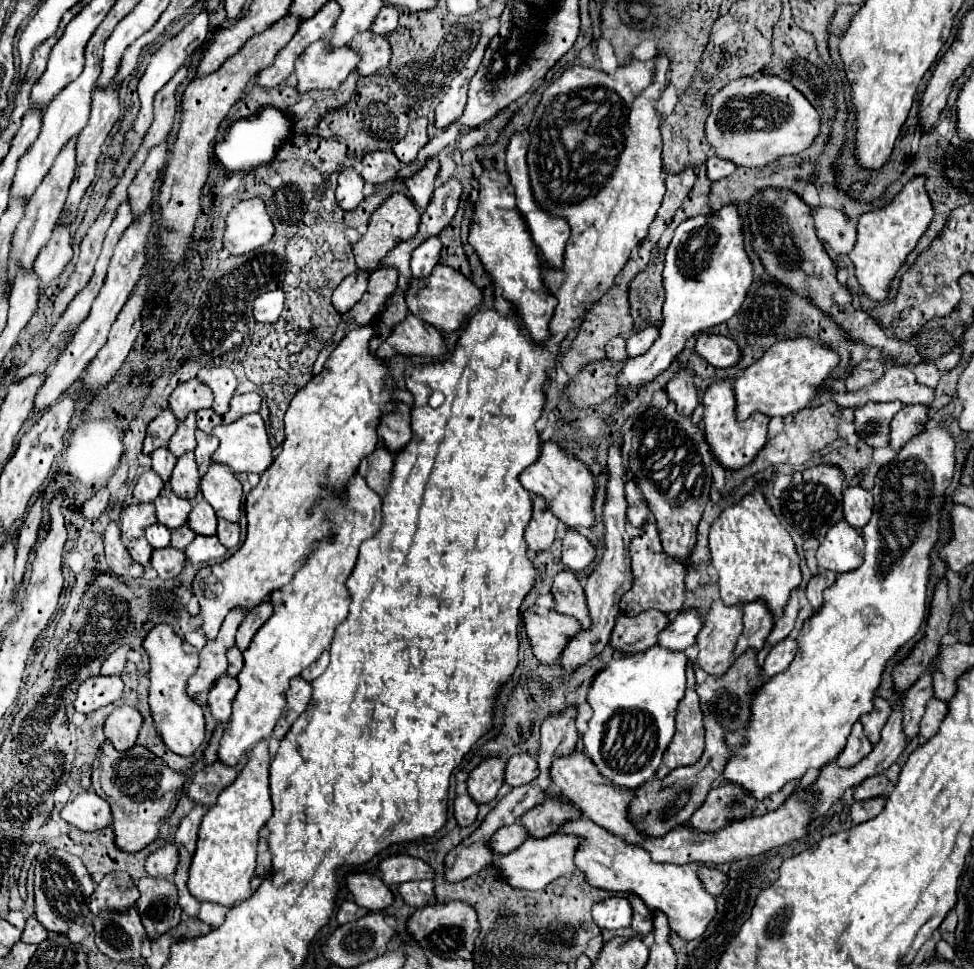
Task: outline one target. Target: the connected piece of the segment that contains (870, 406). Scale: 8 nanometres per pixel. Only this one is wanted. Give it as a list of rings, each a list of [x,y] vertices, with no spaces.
[[[867,402],[855,410],[855,430],[869,446],[889,446],[889,424],[903,408],[901,402]]]

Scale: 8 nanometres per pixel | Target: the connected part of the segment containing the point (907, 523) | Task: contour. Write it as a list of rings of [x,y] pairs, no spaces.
[[[939,422],[935,424],[933,428],[927,424],[927,428],[923,428],[919,434],[915,434],[915,438],[911,438],[899,452],[897,456],[887,464],[883,466],[877,476],[875,476],[875,488],[873,488],[873,496],[875,496],[875,510],[873,510],[873,518],[871,522],[861,530],[861,538],[865,542],[865,562],[857,568],[857,570],[851,570],[847,574],[839,574],[835,584],[831,588],[827,588],[825,592],[825,602],[821,606],[821,610],[815,612],[815,616],[811,616],[809,620],[805,620],[799,636],[797,636],[797,644],[799,644],[799,652],[795,656],[795,660],[791,662],[791,666],[777,674],[775,678],[767,680],[757,692],[755,692],[755,698],[753,698],[753,716],[751,716],[751,726],[747,730],[739,730],[739,732],[727,732],[725,738],[727,738],[727,744],[735,748],[735,754],[733,758],[729,760],[729,764],[725,766],[725,772],[723,772],[723,780],[725,782],[735,782],[735,784],[741,784],[745,786],[757,800],[763,800],[765,796],[781,790],[787,782],[795,780],[795,778],[801,778],[809,768],[817,768],[821,770],[829,760],[835,760],[839,750],[843,750],[845,742],[847,742],[847,736],[851,734],[851,728],[853,724],[867,712],[871,712],[873,708],[873,698],[875,698],[875,692],[881,684],[881,678],[883,678],[883,672],[889,664],[889,660],[897,654],[897,650],[907,644],[911,638],[915,638],[925,620],[927,620],[927,590],[929,590],[929,582],[931,582],[931,550],[935,548],[935,544],[939,542],[939,536],[941,536],[941,512],[943,512],[943,506],[945,506],[945,490],[947,486],[951,484],[953,480],[953,474],[955,474],[955,446],[957,446],[957,440],[953,438],[951,430]]]

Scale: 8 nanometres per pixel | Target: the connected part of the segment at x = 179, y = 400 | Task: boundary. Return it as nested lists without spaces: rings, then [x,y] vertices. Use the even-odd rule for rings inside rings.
[[[193,378],[185,384],[179,384],[173,390],[173,394],[169,396],[169,410],[175,414],[179,422],[183,422],[183,418],[187,418],[189,412],[211,408],[211,402],[213,402],[213,392],[197,378]]]

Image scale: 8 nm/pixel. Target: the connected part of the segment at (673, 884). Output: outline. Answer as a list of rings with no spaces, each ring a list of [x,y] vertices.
[[[587,816],[579,818],[579,820],[571,820],[563,826],[563,832],[565,834],[577,834],[583,840],[583,844],[577,848],[577,854],[575,854],[575,866],[579,870],[583,870],[587,882],[595,888],[603,888],[603,890],[611,890],[611,892],[627,892],[627,894],[637,894],[649,908],[659,908],[661,912],[667,914],[669,918],[669,924],[671,928],[685,940],[693,940],[693,938],[699,938],[705,928],[709,926],[709,922],[713,920],[715,916],[715,898],[711,894],[705,892],[705,888],[701,886],[701,880],[699,876],[689,868],[689,866],[675,866],[675,864],[657,864],[649,858],[649,854],[639,848],[639,846],[631,846],[627,842],[623,842],[623,838],[619,836],[613,836],[609,834],[605,828],[597,826],[595,822],[591,822]]]

